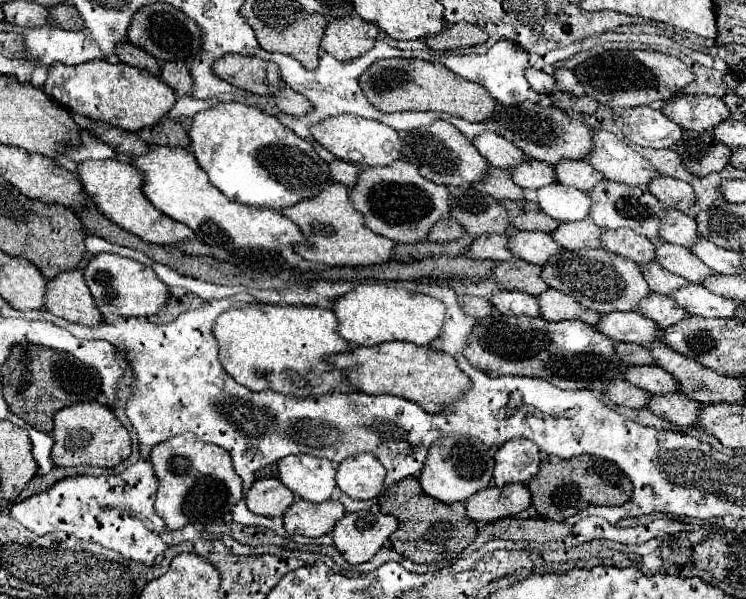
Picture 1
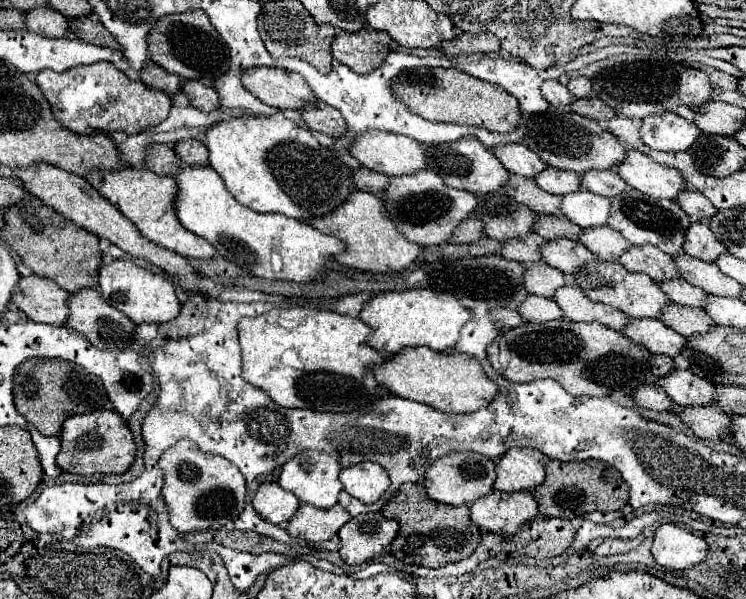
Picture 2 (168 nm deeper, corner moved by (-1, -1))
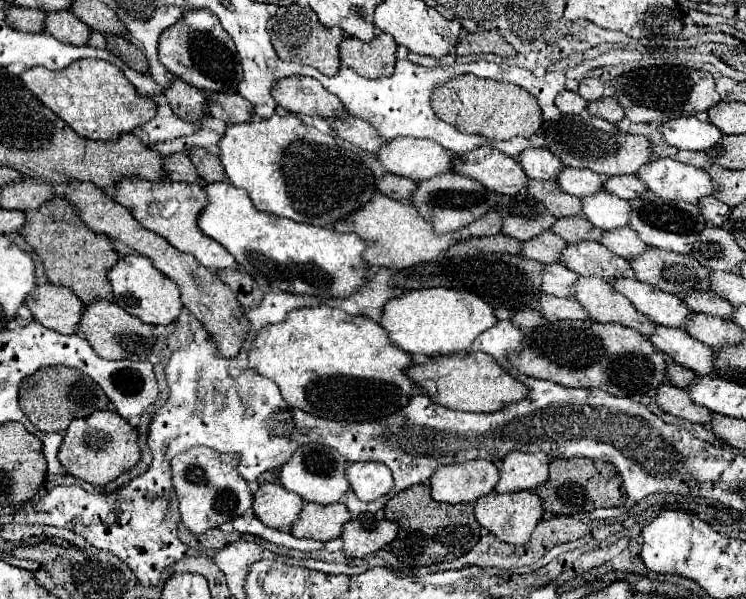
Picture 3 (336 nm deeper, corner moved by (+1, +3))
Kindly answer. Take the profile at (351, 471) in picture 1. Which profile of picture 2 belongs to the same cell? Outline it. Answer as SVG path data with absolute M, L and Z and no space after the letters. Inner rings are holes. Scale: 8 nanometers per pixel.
M361 462L355 466L347 466L339 474L341 484L345 486L345 492L353 498L373 504L381 498L381 494L389 488L391 480L389 474L373 462Z

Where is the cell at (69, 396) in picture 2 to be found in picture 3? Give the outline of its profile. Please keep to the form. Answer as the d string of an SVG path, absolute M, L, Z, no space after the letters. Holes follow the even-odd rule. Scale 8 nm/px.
M49 366L41 368L35 374L23 378L19 390L19 406L23 414L37 426L41 432L63 432L73 418L89 416L97 410L97 392L95 382L77 368L67 366Z

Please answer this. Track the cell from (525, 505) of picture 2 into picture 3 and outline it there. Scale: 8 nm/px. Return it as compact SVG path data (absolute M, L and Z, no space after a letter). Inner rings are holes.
M523 490L523 492L511 492L511 494L499 494L499 492L489 492L487 496L481 496L475 502L475 518L477 522L487 528L491 534L501 538L507 544L517 544L525 546L531 538L531 532L535 530L537 522L543 516L541 500L537 498L535 492Z

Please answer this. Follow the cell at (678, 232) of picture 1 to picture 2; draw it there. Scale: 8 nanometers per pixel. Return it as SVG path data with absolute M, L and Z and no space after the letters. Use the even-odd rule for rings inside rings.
M701 222L691 224L691 228L687 230L683 248L689 256L699 258L703 262L715 262L719 256L723 256L727 252L727 248L715 238L711 228Z

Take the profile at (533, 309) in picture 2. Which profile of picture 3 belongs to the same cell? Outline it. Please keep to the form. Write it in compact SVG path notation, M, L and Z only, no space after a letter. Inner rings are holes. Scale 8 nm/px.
M541 294L539 312L547 320L553 320L553 322L555 320L567 320L567 318L571 318L571 320L589 320L585 310L573 298L557 298L557 296Z

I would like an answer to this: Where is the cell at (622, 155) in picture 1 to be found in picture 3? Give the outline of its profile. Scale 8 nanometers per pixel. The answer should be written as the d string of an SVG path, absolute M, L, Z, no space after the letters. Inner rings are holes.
M653 158L641 166L637 178L663 200L683 200L695 204L699 198L709 196L715 190L705 170L671 158Z

